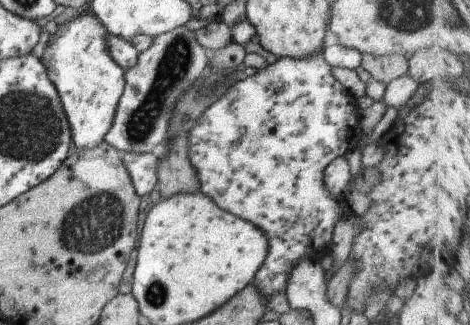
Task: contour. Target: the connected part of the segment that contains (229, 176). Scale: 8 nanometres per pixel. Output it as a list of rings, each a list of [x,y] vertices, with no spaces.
[[[315,51],[305,57],[279,57],[272,64],[255,72],[253,76],[243,77],[228,86],[224,93],[221,93],[201,112],[201,115],[194,120],[192,127],[186,133],[186,158],[198,177],[200,194],[206,197],[217,209],[226,211],[229,215],[250,223],[268,241],[266,254],[252,279],[252,286],[263,301],[268,301],[275,294],[285,291],[290,273],[301,260],[308,259],[313,263],[321,261],[328,247],[332,246],[334,226],[341,220],[342,213],[349,211],[342,194],[331,195],[327,192],[323,183],[323,174],[329,162],[351,153],[357,148],[362,137],[362,129],[360,128],[359,111],[357,111],[355,99],[347,95],[346,91],[343,91],[343,87],[337,83],[330,71],[331,68],[322,58],[321,51]]]

